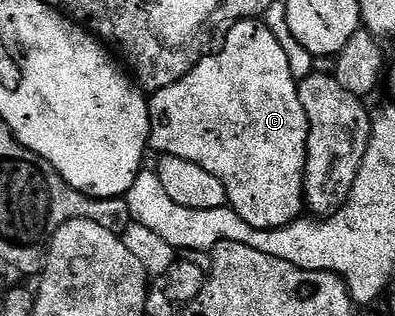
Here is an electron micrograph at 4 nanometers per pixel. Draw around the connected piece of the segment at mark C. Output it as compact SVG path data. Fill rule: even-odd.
M244 18L230 23L231 31L225 39L225 49L220 54L211 54L209 61L198 62L192 65L191 71L177 80L177 84L169 84L169 88L161 88L150 95L151 108L151 141L150 149L160 150L163 156L177 156L181 160L189 160L189 164L197 164L205 168L225 184L227 193L227 206L235 210L245 224L249 224L254 230L257 228L281 228L288 226L290 222L300 217L305 210L303 197L303 177L305 176L305 160L307 159L307 141L309 140L309 120L305 116L305 108L301 108L301 96L299 95L299 82L289 72L289 56L285 56L285 48L281 48L278 34L269 32L266 21L254 18Z

